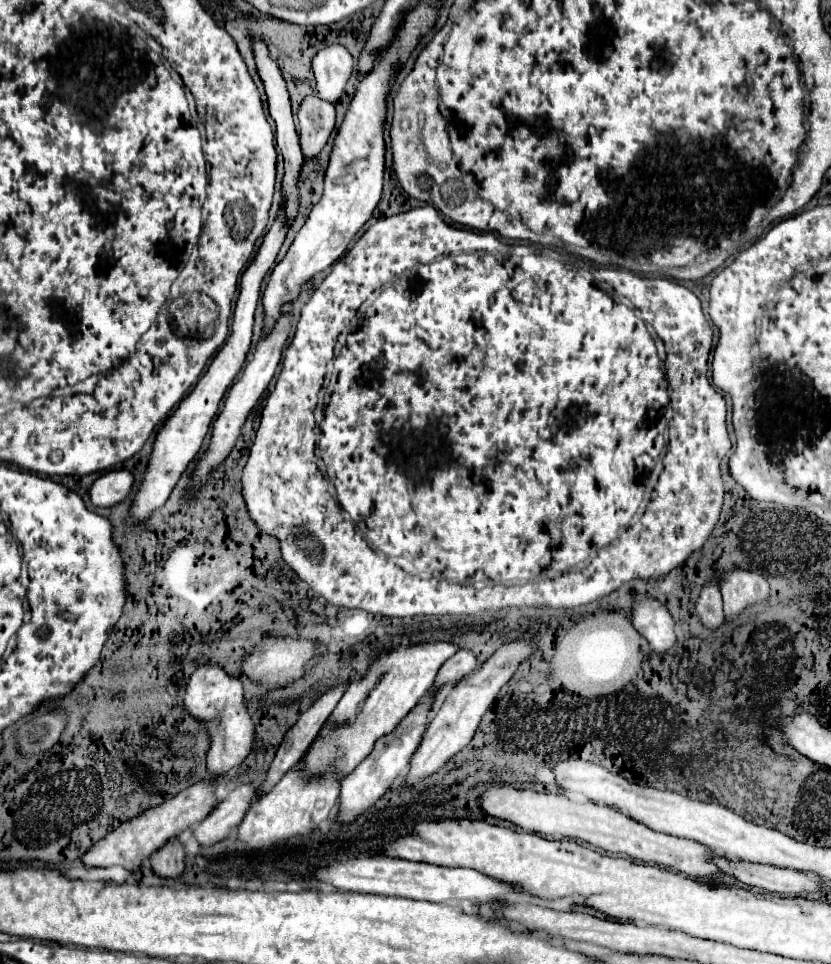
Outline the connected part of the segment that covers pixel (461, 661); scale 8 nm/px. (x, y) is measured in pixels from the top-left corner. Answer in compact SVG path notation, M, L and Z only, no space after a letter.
M458 650L438 672L434 688L442 688L442 686L452 686L458 680L462 680L464 676L468 676L470 672L474 672L478 660L476 654L472 650Z

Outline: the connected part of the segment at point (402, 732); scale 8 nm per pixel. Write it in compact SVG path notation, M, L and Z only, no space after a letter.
M428 690L422 696L422 700L416 704L416 708L412 708L412 712L408 712L408 716L404 716L404 720L400 720L400 724L388 736L376 740L370 756L366 756L360 762L360 766L356 766L344 778L340 794L340 812L338 812L340 822L352 822L358 814L366 812L378 798L382 798L382 794L392 786L392 782L400 776L400 772L408 770L408 760L412 760L412 752L416 752L426 732L426 726L430 724L430 714L434 712L434 702L438 692L440 690Z

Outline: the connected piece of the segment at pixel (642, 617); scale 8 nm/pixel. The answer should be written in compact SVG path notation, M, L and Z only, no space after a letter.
M648 596L634 598L632 604L632 626L648 640L652 650L664 654L676 646L674 620L668 608Z

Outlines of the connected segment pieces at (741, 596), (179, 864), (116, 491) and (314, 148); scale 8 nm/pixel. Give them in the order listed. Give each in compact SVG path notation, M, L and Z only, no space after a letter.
M734 566L722 576L720 588L724 596L726 618L732 618L740 614L740 610L744 610L746 606L768 598L768 582L756 570L744 570Z
M168 840L152 856L152 870L160 876L178 876L184 870L184 844L178 840Z
M126 468L106 472L100 476L90 490L90 498L94 506L114 506L122 502L134 486L134 474Z
M314 96L304 98L298 120L300 120L300 146L306 160L316 158L324 144L328 142L332 130L334 130L334 106L326 100Z

